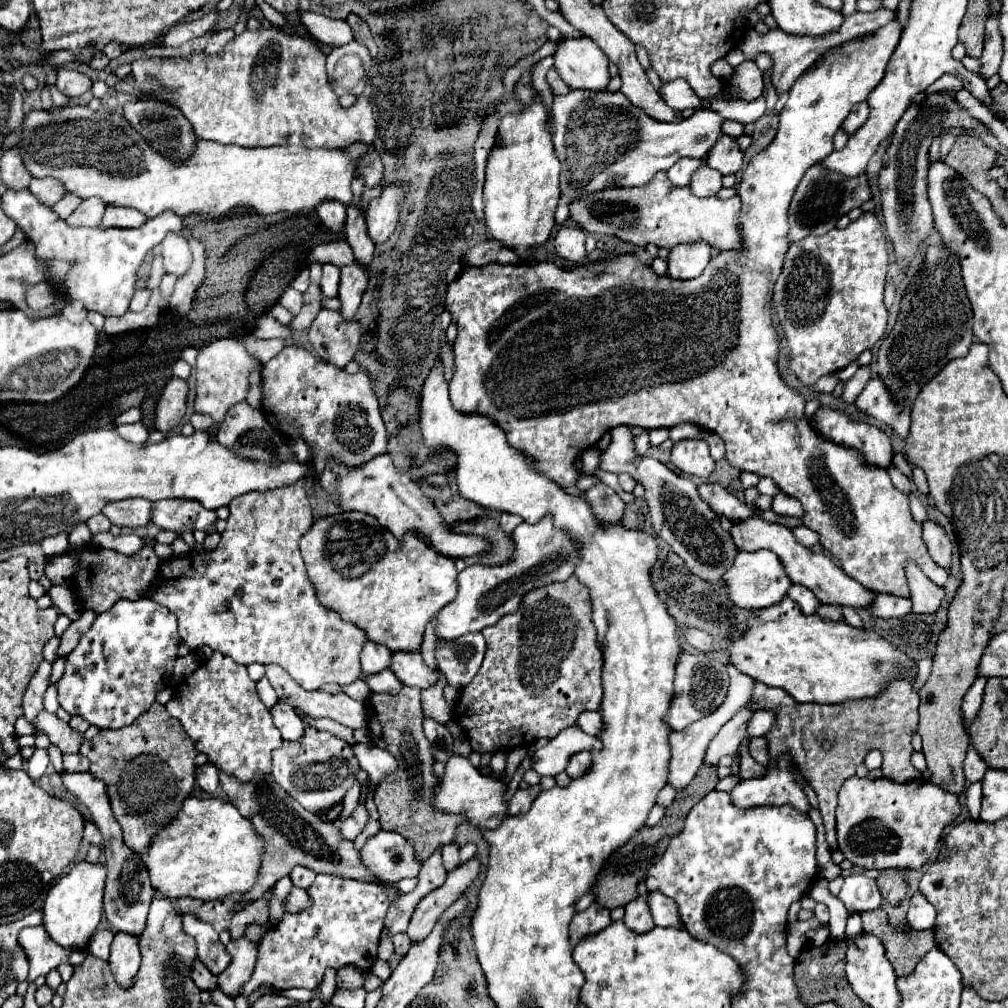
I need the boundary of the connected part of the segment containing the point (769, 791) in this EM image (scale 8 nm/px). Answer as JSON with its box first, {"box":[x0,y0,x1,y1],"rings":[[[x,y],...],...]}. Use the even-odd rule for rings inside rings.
{"box":[730,755,810,811],"rings":[[[786,755],[772,761],[774,765],[760,779],[742,779],[732,791],[730,799],[740,809],[760,805],[794,805],[798,811],[808,811],[810,803],[796,779],[796,769]]]}

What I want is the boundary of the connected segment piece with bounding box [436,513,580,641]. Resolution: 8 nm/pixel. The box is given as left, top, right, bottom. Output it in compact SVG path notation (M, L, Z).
M546 513L542 521L536 525L520 523L514 533L512 541L516 545L514 559L500 567L482 567L472 565L458 573L458 595L446 607L436 613L436 635L444 641L454 641L464 633L474 633L488 625L498 623L504 615L514 613L524 597L524 593L544 587L554 581L566 581L574 575L574 567L580 563L578 543L552 525L552 515Z

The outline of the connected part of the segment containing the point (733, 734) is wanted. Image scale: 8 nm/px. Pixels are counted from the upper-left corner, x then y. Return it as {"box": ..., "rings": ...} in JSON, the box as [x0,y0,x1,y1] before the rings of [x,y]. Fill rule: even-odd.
{"box":[704,707,752,767],"rings":[[[744,707],[718,731],[718,735],[710,741],[710,745],[706,749],[704,765],[718,767],[722,757],[738,753],[740,741],[746,737],[746,721],[750,715],[752,715],[752,711],[748,707]]]}

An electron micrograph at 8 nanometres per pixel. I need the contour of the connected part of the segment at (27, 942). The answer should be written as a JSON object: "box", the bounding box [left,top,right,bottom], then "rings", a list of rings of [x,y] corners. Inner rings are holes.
{"box":[18,927,86,983],"rings":[[[44,927],[22,929],[18,933],[18,943],[30,961],[30,983],[40,975],[48,975],[60,963],[80,965],[86,957],[82,951],[64,951],[64,947],[58,947],[58,943],[46,935]]]}

